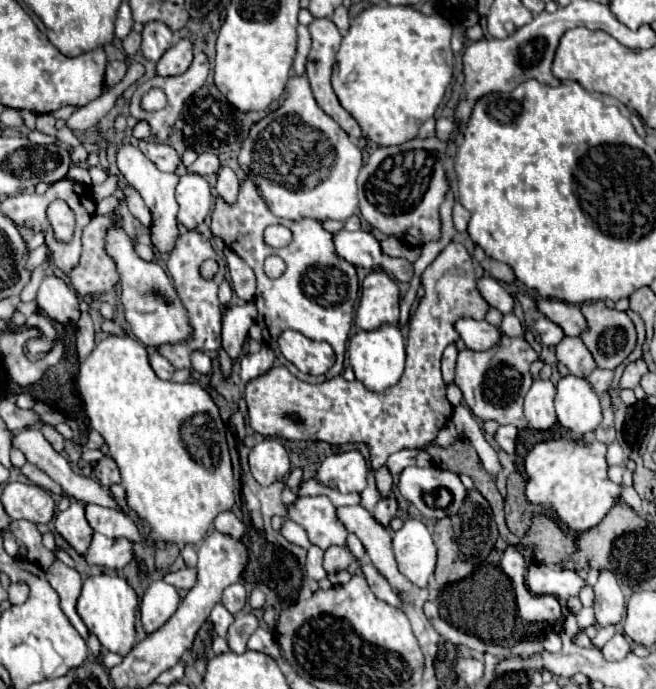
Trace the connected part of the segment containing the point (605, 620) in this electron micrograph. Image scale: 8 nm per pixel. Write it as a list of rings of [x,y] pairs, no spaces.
[[[602,570],[598,582],[594,584],[594,612],[600,626],[610,626],[620,622],[626,612],[626,600],[618,586],[616,576],[610,570]]]

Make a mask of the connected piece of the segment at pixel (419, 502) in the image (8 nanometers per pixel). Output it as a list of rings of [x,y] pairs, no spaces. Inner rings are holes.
[[[408,466],[408,468],[404,468],[400,474],[398,490],[426,518],[444,518],[444,516],[456,514],[464,502],[464,496],[466,496],[466,488],[462,486],[460,478],[454,472],[434,468],[434,466],[430,466],[430,468]],[[438,488],[446,488],[452,494],[452,502],[446,508],[428,506],[424,502],[424,496],[430,492],[436,492]]]

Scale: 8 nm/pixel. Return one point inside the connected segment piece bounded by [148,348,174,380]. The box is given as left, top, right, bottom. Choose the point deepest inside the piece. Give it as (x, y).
(163, 368)

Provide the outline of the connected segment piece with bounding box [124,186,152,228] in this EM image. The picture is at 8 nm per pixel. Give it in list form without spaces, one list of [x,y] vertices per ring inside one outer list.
[[[126,186],[126,188],[124,188],[124,192],[126,192],[124,200],[126,200],[126,204],[128,204],[130,212],[134,214],[134,218],[138,218],[142,226],[150,228],[150,226],[152,226],[152,216],[150,216],[150,210],[146,208],[144,200],[138,196],[138,192],[136,192],[132,186]]]

